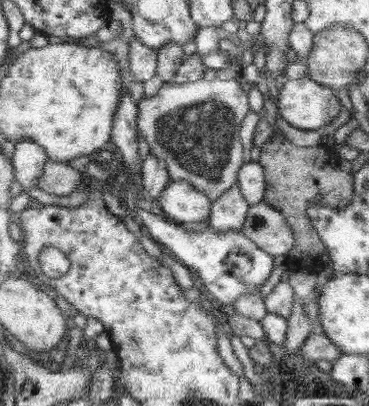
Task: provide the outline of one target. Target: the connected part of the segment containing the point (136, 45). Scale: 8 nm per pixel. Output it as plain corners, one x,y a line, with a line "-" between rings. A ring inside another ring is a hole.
134,38
128,45
129,53
127,60
131,76
142,83
156,76
159,62
157,51
143,44
138,38

